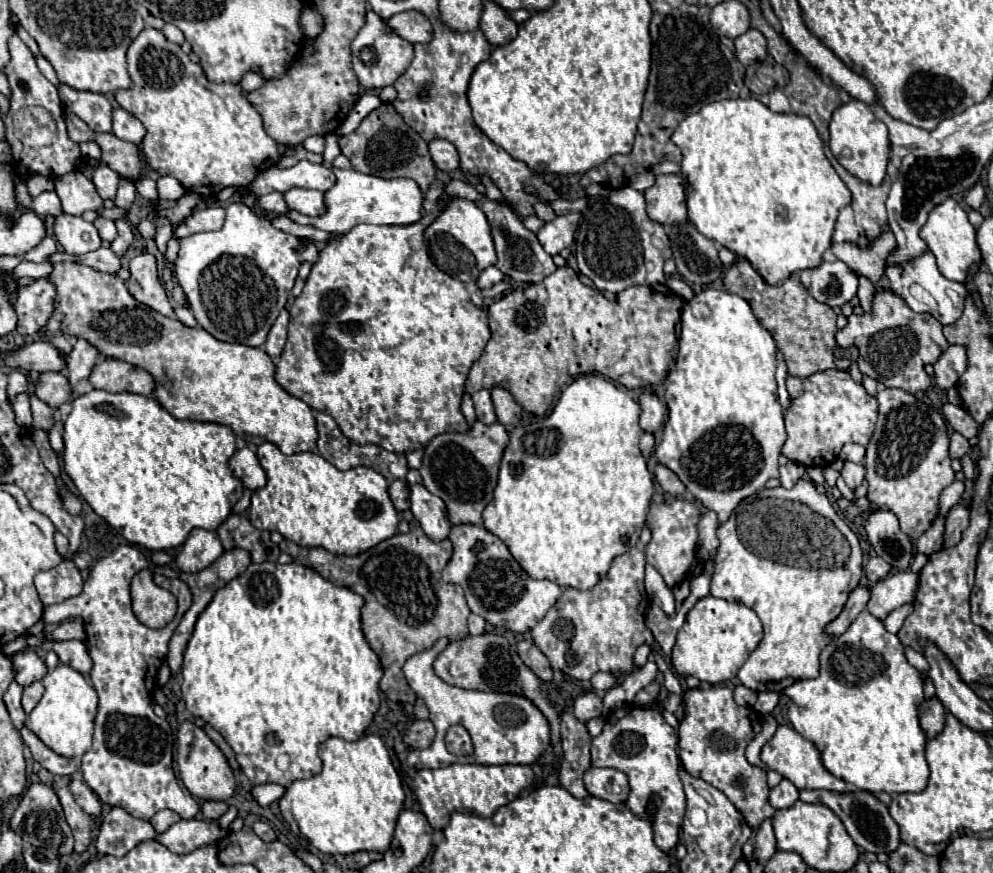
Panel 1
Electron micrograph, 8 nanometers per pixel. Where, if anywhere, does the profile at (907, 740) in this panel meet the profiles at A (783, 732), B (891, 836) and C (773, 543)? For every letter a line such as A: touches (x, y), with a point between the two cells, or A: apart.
A: touches (820, 755)
B: touches (862, 789)
C: touches (819, 667)

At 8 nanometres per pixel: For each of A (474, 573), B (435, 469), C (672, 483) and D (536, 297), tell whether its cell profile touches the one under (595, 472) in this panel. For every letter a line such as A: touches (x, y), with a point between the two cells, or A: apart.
A: touches (517, 561)
B: touches (497, 479)
C: touches (654, 478)
D: touches (597, 374)

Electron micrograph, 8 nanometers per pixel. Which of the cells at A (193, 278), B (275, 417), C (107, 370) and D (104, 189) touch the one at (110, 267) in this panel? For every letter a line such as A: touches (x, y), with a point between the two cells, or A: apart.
A: apart
B: touches (92, 267)
C: apart
D: apart

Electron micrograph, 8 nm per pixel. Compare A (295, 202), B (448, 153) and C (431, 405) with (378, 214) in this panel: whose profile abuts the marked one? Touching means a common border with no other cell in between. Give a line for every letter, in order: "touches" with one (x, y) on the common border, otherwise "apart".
A: touches (311, 215)
B: apart
C: touches (376, 224)

